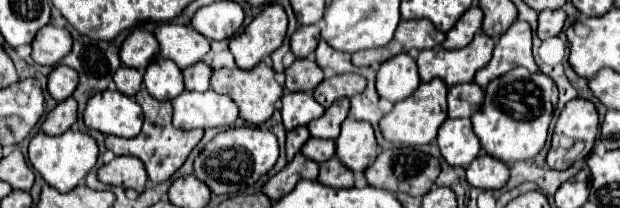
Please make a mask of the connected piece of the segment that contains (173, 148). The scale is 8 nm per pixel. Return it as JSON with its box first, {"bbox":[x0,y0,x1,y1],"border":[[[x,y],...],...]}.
{"bbox":[105,88,203,184],"border":[[[141,88],[135,94],[135,100],[143,108],[143,116],[145,116],[141,134],[135,136],[135,138],[131,138],[131,140],[117,138],[117,136],[107,136],[105,144],[107,144],[109,150],[115,152],[115,156],[135,156],[135,158],[139,158],[145,164],[151,182],[155,182],[155,184],[157,182],[165,182],[165,180],[169,180],[183,166],[183,162],[187,160],[189,152],[203,138],[203,130],[187,130],[187,132],[183,132],[183,130],[175,128],[171,124],[171,114],[173,114],[171,102],[167,102],[167,100],[161,102],[161,100],[151,98],[145,88]]]}

